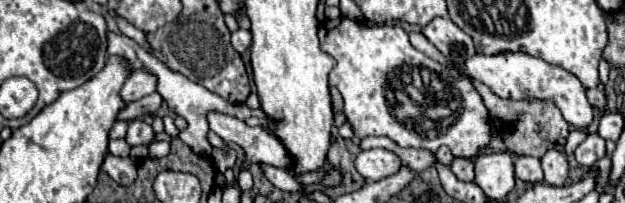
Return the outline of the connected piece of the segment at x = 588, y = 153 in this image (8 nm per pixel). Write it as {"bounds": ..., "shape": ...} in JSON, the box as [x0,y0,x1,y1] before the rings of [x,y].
{"bounds":[575,135,605,167],"shape":[[[587,135],[587,139],[575,149],[575,159],[583,167],[589,167],[603,155],[605,155],[605,141],[599,135]]]}

